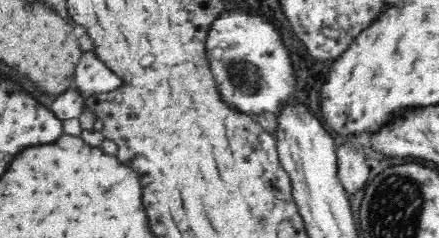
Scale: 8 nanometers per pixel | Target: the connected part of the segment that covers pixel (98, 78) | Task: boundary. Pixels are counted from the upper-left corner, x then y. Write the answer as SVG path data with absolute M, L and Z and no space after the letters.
M93 50L81 55L75 69L73 83L85 98L117 89L121 80L105 66Z

